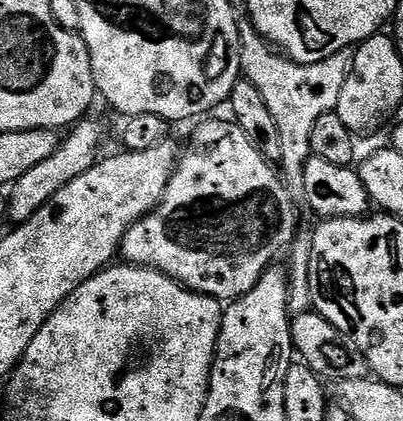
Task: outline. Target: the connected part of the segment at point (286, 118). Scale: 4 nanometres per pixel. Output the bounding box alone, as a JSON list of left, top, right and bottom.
[239,21,354,184]

